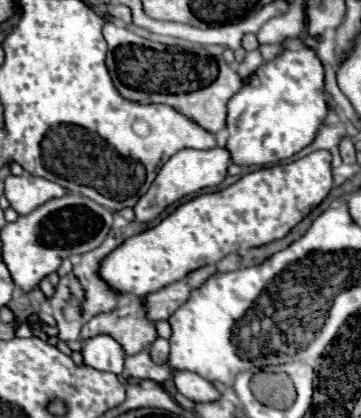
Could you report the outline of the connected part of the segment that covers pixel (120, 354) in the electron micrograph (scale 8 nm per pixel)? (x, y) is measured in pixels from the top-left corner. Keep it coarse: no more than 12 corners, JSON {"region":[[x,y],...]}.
{"region":[[110,335],[82,341],[86,365],[122,373],[124,349]]}

